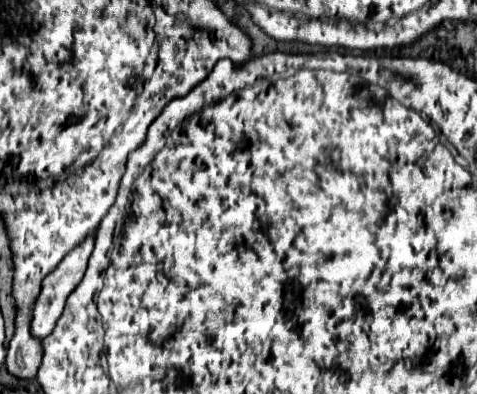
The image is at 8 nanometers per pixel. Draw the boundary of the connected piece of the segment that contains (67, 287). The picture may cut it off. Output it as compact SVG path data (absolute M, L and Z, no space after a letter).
M93 233L81 243L81 247L75 247L43 279L43 289L33 307L33 321L31 321L31 333L37 335L39 339L47 337L53 331L59 315L63 313L69 293L83 279L91 251L93 251Z

